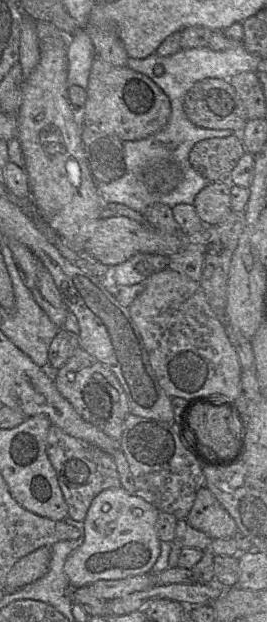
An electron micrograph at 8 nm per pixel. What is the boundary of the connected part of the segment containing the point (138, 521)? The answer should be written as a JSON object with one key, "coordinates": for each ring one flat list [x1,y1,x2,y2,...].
{"coordinates":[[121,486,101,491,92,500,83,521,84,542,68,556,64,564,70,587,150,573,161,548,156,532,158,515,157,508]]}

